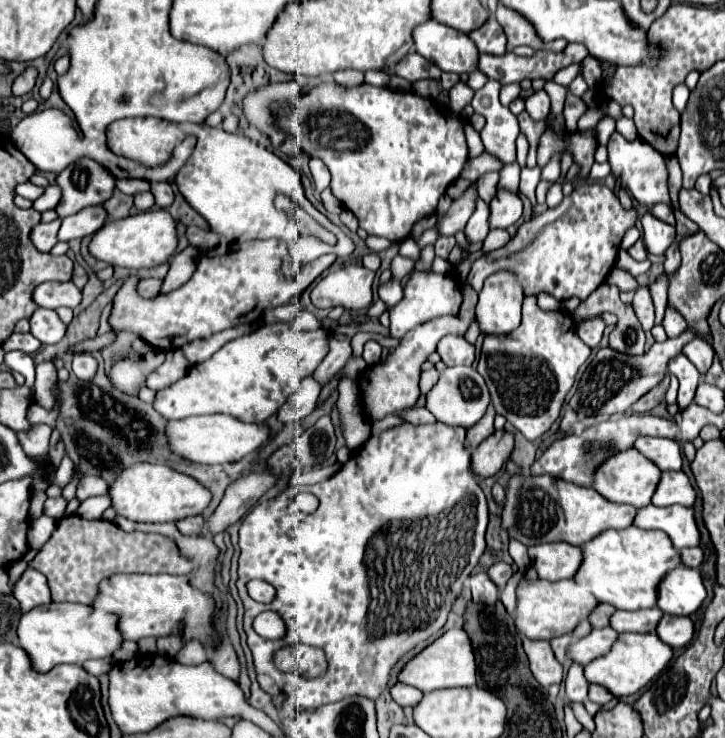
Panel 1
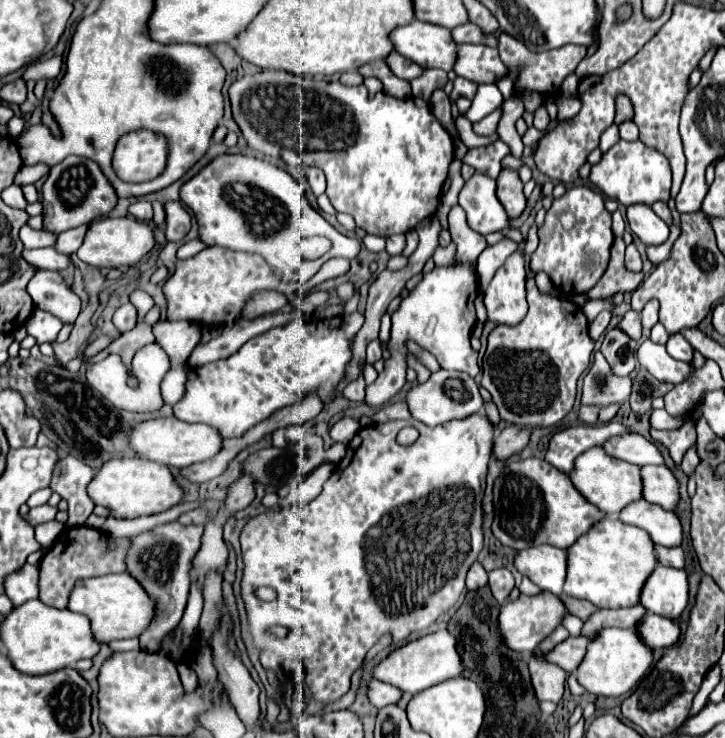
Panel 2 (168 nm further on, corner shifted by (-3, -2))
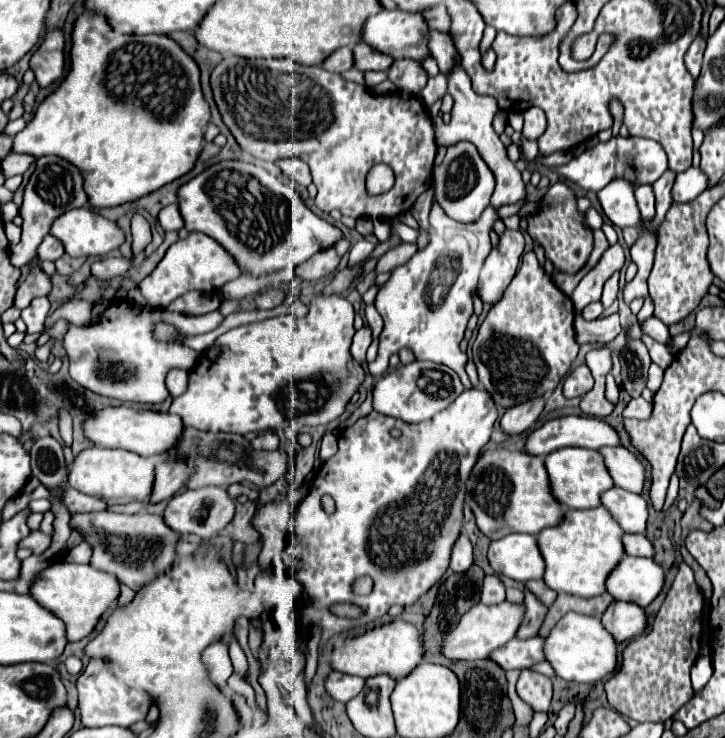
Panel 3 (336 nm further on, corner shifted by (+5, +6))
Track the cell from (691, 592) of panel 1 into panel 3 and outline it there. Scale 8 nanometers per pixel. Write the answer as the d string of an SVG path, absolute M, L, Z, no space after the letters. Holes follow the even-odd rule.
M624 557L618 567L610 573L606 581L606 591L614 595L618 601L632 601L640 607L648 607L664 589L664 567L654 559L642 559L642 557Z

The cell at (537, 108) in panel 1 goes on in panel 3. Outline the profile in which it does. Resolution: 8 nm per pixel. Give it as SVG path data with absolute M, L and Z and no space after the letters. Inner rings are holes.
M530 107L528 111L524 111L524 129L522 129L522 135L526 139L538 139L544 133L546 126L546 115L544 115L544 111L540 107Z

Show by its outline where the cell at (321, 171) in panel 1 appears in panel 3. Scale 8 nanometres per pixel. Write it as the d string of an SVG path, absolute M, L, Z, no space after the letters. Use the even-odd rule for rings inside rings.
M282 159L278 163L282 167L282 171L298 185L308 187L312 183L312 175L310 175L310 167L302 161L302 159Z

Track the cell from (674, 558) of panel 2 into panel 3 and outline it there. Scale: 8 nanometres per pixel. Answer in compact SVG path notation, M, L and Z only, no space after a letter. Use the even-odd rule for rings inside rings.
M626 533L624 535L624 547L626 547L626 553L632 557L654 557L656 555L654 543L646 535Z

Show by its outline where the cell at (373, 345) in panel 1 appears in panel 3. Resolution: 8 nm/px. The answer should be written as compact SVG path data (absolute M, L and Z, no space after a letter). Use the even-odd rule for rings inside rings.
M366 325L360 331L356 331L356 335L352 339L352 349L350 349L356 363L366 365L366 349L368 349L370 341L372 341L372 337L370 337L370 329Z

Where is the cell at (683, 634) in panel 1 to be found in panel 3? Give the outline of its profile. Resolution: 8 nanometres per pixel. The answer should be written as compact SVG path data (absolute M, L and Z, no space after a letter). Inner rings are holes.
M618 601L602 615L602 623L618 643L624 643L646 631L648 617L640 605Z

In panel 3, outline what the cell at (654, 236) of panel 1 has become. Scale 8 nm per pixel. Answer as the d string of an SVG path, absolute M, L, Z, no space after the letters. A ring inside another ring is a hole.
M616 179L608 183L602 191L598 191L598 199L606 217L618 227L636 227L640 225L640 209L634 197L632 183L624 179Z

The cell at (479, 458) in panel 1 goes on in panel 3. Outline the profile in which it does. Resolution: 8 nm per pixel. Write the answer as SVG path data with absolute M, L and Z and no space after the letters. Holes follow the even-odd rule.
M532 399L526 403L520 403L512 409L506 409L506 413L500 419L500 429L506 435L520 435L538 419L540 411L544 409L544 399Z

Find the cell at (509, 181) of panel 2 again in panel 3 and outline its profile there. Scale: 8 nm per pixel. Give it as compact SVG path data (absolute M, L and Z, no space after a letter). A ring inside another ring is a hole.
M456 67L450 75L448 75L448 93L454 97L454 109L452 109L452 119L450 123L444 123L442 116L438 115L433 119L435 139L438 145L452 145L456 141L470 141L478 147L482 159L486 161L486 165L490 167L490 171L496 177L496 191L492 195L492 205L494 207L502 207L502 205L510 205L520 201L526 195L526 187L524 181L520 177L520 171L514 167L514 163L508 159L506 155L506 147L502 145L500 137L494 133L492 129L492 119L498 113L498 105L496 99L486 97L486 95L478 95L472 85L470 85L470 77L468 73L464 73L462 67Z

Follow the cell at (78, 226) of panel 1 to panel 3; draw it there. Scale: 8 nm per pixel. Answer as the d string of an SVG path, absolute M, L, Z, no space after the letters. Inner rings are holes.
M46 235L44 241L38 247L38 259L40 261L44 261L44 259L54 261L54 259L58 259L62 255L64 255L64 245L60 241L56 241L54 235Z

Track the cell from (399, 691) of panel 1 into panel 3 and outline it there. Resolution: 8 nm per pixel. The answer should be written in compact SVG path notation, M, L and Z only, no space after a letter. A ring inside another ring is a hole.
M334 671L326 681L326 691L338 701L348 701L364 689L364 683L366 683L366 679L362 679L362 677Z

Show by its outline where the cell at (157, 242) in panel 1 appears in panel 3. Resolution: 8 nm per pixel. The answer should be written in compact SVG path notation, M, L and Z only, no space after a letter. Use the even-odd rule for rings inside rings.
M80 207L60 215L50 231L64 243L70 257L104 257L118 249L126 235L124 229L88 207Z

